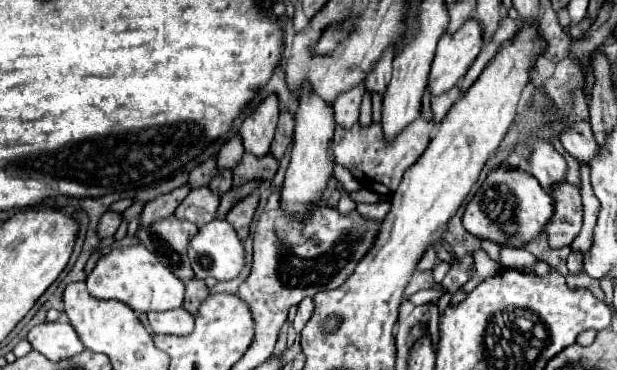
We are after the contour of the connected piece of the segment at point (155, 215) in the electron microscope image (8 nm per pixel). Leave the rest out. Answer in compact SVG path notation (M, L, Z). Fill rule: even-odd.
M183 185L183 187L179 187L179 189L175 189L167 195L159 195L153 201L149 201L141 211L139 227L145 227L145 225L151 225L155 221L161 221L161 219L169 217L177 209L177 205L187 197L189 191L191 191L189 185Z

